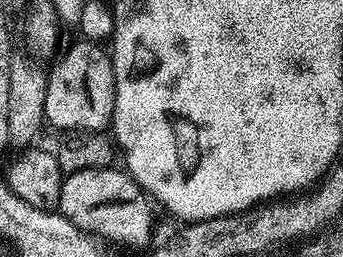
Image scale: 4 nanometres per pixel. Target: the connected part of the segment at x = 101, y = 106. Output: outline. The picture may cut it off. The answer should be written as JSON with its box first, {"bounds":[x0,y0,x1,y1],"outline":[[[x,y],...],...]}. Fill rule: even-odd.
{"bounds":[43,40,115,131],"outline":[[[78,40],[63,55],[58,55],[59,63],[50,67],[47,76],[47,91],[43,105],[43,117],[56,126],[56,131],[98,130],[106,131],[111,125],[111,113],[115,107],[115,73],[111,55],[98,41]]]}

